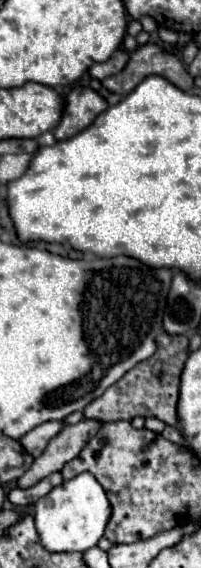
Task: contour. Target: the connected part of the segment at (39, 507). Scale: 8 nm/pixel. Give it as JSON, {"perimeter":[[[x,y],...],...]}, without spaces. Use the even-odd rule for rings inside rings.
{"perimeter":[[[84,472],[72,480],[64,480],[60,486],[50,490],[44,498],[34,504],[36,530],[40,542],[50,552],[84,552],[98,544],[104,536],[104,528],[110,520],[110,502],[98,480]]]}

